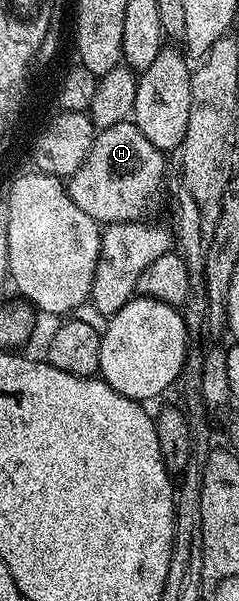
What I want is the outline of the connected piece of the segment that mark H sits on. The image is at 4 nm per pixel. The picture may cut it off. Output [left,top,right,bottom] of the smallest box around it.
[68,120,165,224]

